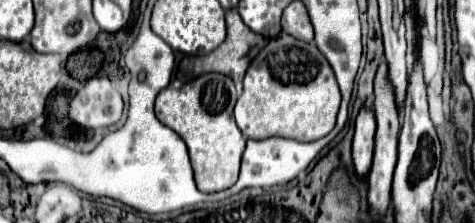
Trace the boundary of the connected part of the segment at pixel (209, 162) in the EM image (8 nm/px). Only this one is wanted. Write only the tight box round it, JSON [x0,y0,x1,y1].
[156,74,246,192]

